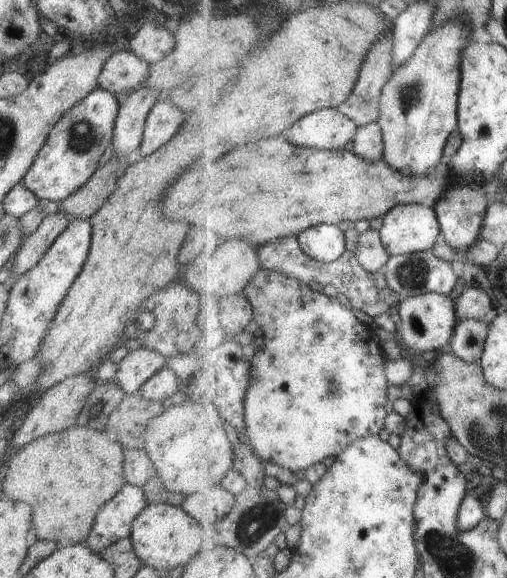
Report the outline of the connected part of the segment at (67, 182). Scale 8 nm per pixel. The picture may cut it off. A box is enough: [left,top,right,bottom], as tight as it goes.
[21,89,119,201]

